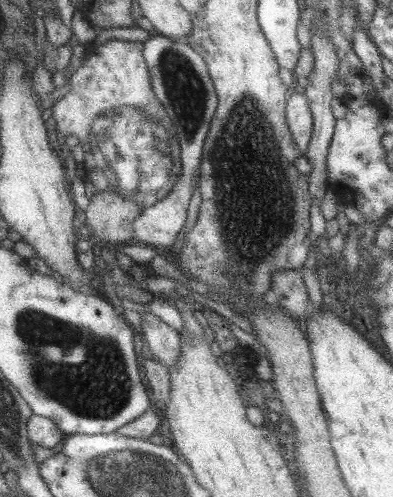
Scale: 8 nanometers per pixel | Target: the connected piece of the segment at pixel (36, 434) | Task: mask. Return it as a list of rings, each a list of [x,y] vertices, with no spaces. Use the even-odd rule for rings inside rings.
[[[31,414],[25,426],[28,439],[41,453],[49,453],[61,444],[63,434],[52,420]]]

